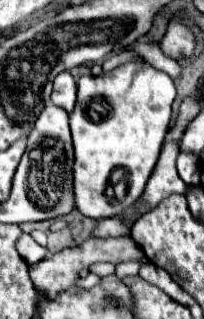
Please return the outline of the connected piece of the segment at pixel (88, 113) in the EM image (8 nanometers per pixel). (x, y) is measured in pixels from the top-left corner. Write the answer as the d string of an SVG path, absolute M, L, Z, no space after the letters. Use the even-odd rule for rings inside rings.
M145 58L141 60L129 60L115 70L99 76L83 76L77 82L77 104L75 110L69 114L71 120L71 134L73 134L73 146L75 146L75 204L81 214L89 218L109 218L115 214L125 212L135 204L135 200L143 194L143 188L157 164L157 158L163 148L163 140L169 128L171 120L171 104L175 100L175 84L173 80L153 68ZM121 166L127 170L127 194L119 202L115 198L107 196L107 184L111 172Z

